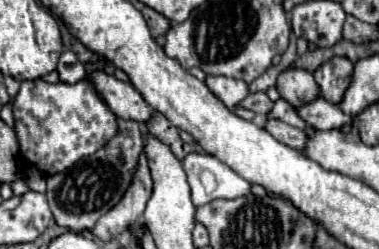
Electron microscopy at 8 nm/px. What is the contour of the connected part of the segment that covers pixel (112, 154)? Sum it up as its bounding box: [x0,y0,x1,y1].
[46,119,144,231]

